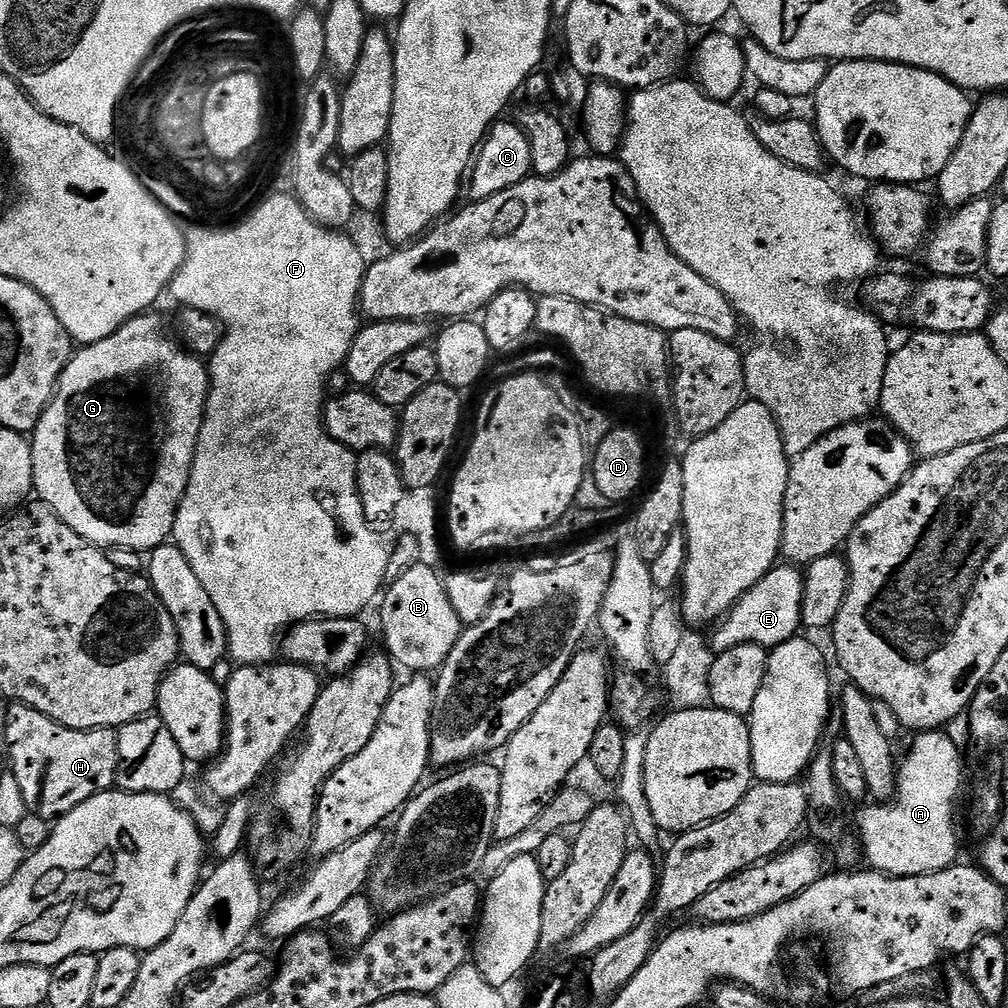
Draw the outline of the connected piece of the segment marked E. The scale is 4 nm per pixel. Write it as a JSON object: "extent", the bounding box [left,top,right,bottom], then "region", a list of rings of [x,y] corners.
{"extent":[710,562,804,653],"region":[[[787,562],[771,568],[734,607],[715,625],[716,633],[710,636],[713,653],[725,652],[742,644],[760,644],[766,649],[777,648],[782,642],[793,639],[801,631],[802,594],[804,573]]]}

